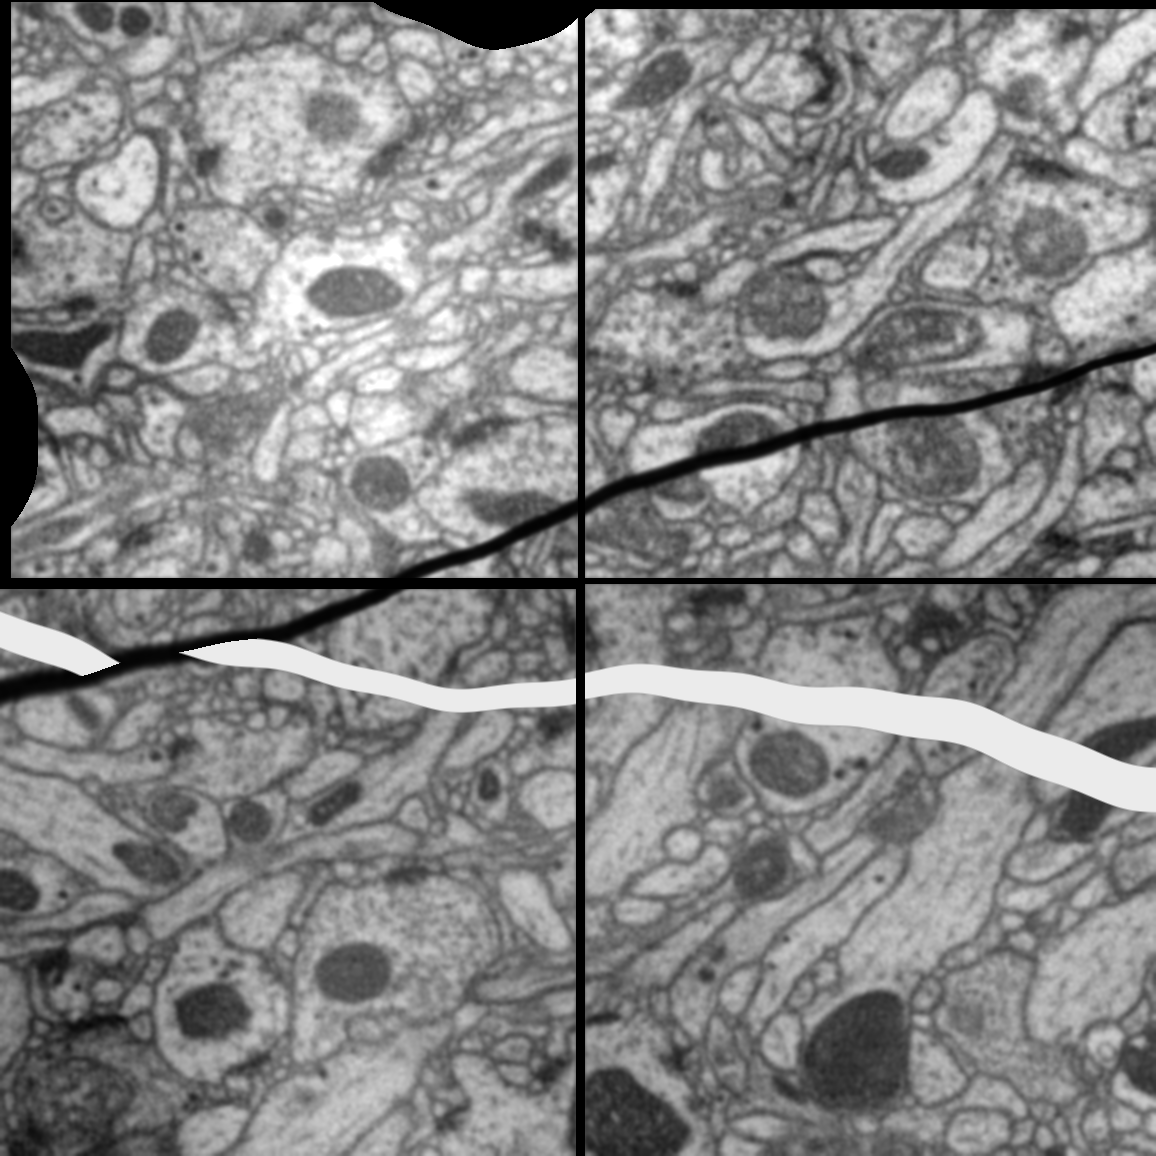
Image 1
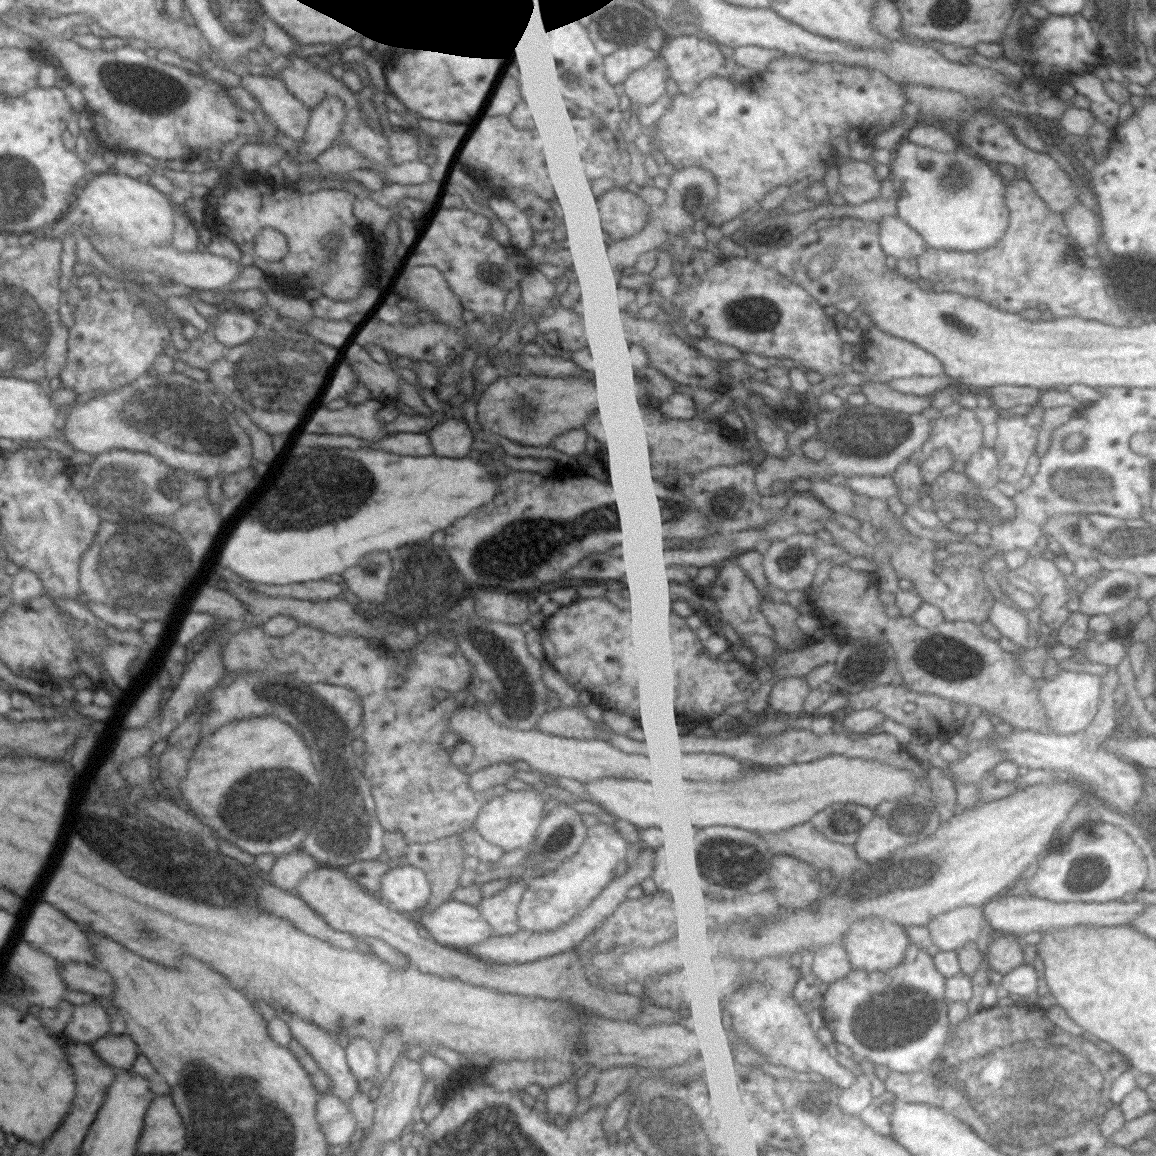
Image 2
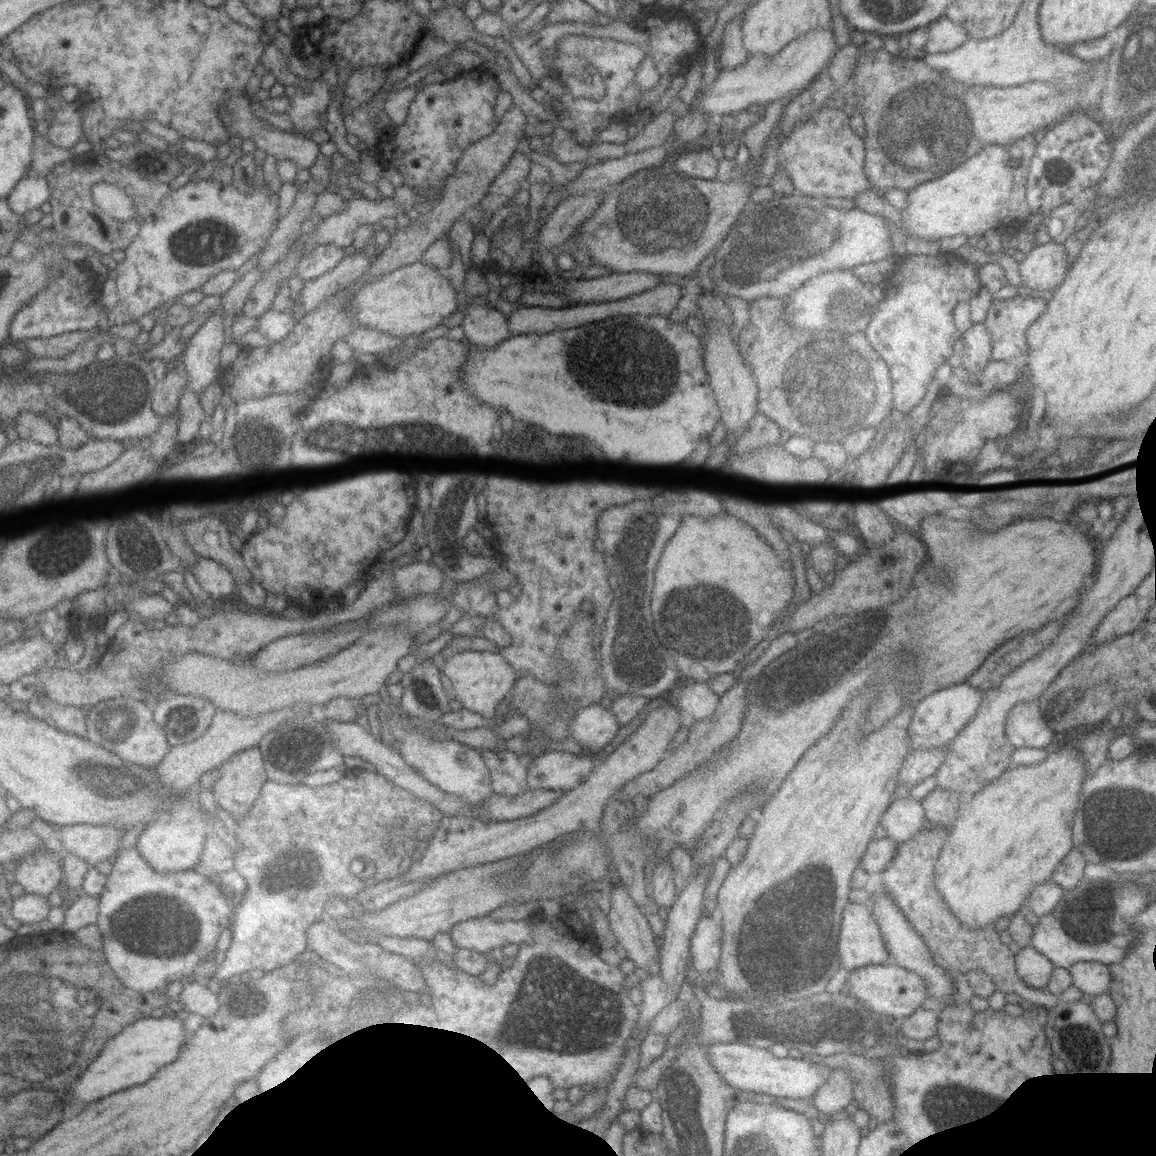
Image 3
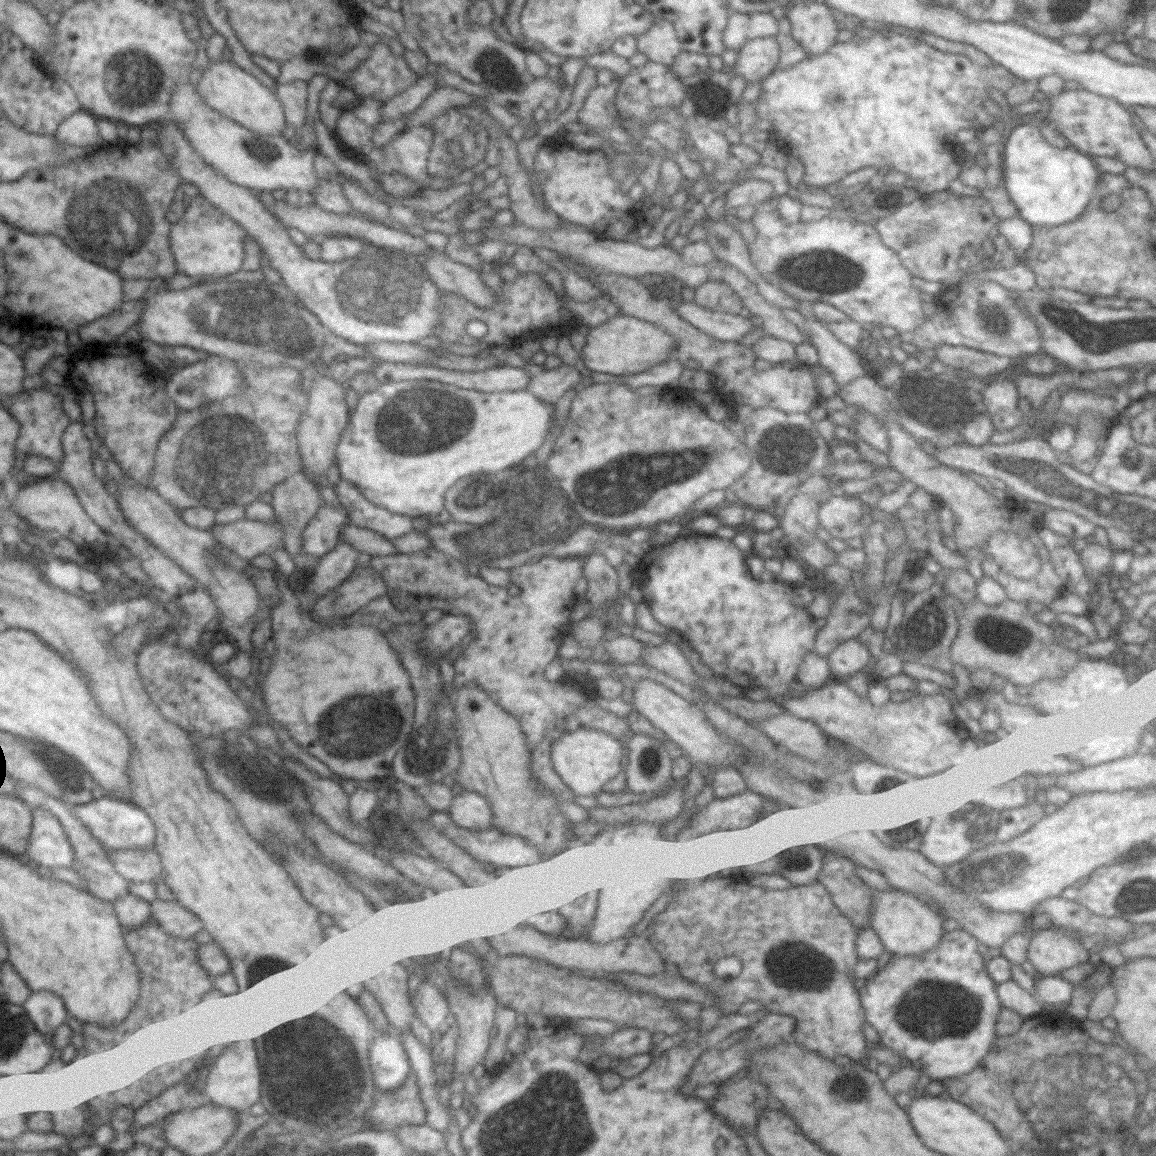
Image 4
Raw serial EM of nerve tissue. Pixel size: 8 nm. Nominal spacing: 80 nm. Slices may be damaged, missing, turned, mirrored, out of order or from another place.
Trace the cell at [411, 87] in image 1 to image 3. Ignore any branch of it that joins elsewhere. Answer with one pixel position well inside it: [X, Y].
[264, 1]

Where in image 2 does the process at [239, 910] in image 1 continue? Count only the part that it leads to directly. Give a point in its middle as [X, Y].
[873, 944]

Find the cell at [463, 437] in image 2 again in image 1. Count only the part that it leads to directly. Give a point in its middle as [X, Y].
[615, 424]

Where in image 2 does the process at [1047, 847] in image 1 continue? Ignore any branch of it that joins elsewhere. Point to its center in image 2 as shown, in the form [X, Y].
[47, 929]

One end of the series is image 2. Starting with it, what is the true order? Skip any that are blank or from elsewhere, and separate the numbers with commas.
2, 3, 4, 1

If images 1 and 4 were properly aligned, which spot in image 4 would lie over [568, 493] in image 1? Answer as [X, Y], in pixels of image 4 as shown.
[597, 458]

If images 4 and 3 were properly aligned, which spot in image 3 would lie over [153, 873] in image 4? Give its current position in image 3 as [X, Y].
[921, 763]

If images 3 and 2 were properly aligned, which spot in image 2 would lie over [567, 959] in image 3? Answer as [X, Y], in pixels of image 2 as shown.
[471, 1106]

